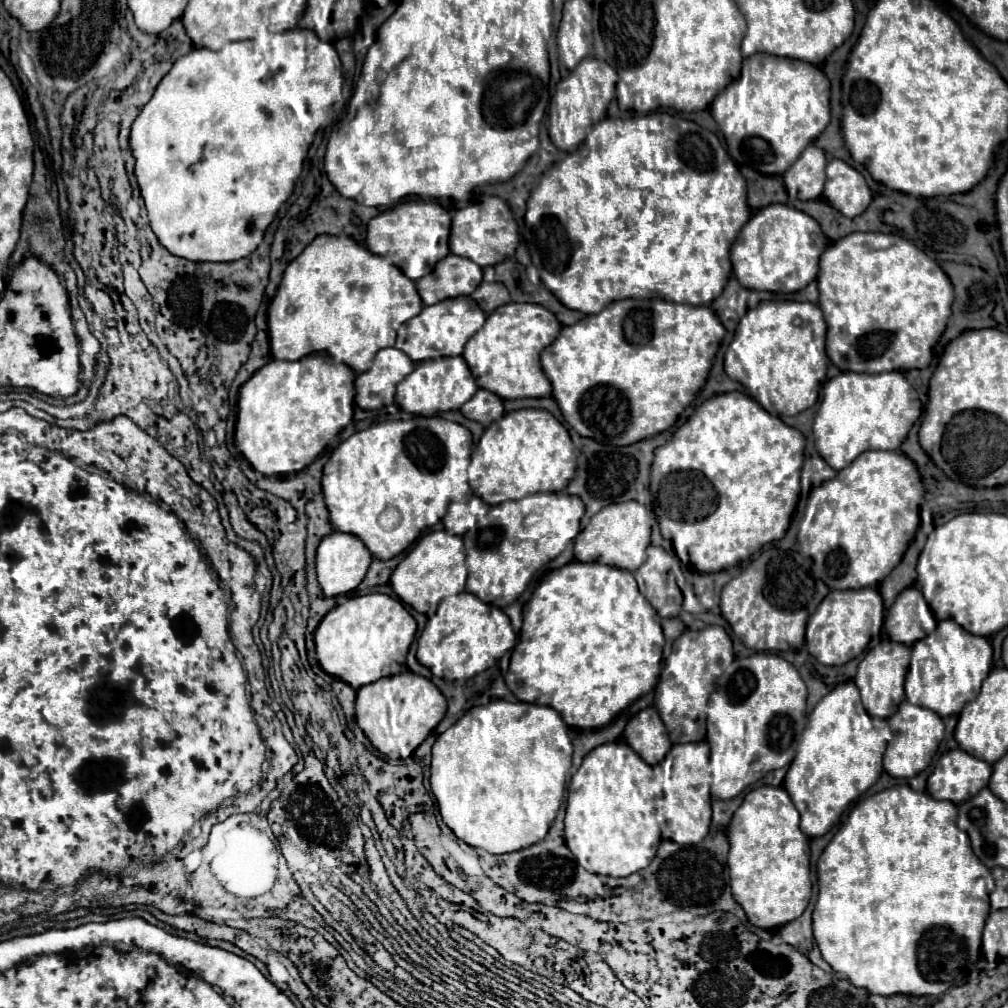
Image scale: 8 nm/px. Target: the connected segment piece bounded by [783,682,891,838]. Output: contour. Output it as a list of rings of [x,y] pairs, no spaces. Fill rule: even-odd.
[[[845,682],[835,686],[809,714],[809,724],[797,744],[797,754],[787,770],[787,776],[783,780],[785,790],[789,792],[795,808],[801,814],[801,830],[809,836],[823,836],[845,812],[845,808],[860,798],[867,788],[871,788],[881,770],[883,770],[883,754],[887,748],[887,742],[891,738],[891,730],[887,719],[869,716],[861,704],[861,696],[857,692],[857,686],[853,682]]]

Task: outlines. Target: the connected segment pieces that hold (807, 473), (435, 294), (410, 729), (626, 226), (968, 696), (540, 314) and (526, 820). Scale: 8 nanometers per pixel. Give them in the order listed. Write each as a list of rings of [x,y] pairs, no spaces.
[[[811,454],[811,456],[805,458],[801,480],[803,480],[803,484],[809,484],[811,488],[815,488],[815,486],[819,486],[821,482],[831,480],[835,474],[837,474],[837,472],[835,472],[831,466],[827,466],[827,462],[825,462],[819,454]]]
[[[449,254],[437,268],[415,282],[417,292],[425,306],[437,304],[447,298],[469,296],[481,282],[483,270],[469,258]]]
[[[401,672],[359,688],[355,718],[371,744],[391,760],[409,758],[445,716],[447,702],[439,688],[413,672]]]
[[[653,112],[653,114],[637,115],[629,119],[605,118],[605,120],[597,122],[577,152],[573,152],[565,160],[553,164],[543,174],[539,186],[531,192],[531,196],[527,200],[525,240],[531,250],[531,260],[533,260],[535,268],[539,270],[543,284],[559,298],[559,302],[563,306],[567,306],[571,310],[577,310],[583,314],[597,314],[609,302],[623,300],[623,298],[663,298],[663,300],[671,300],[671,302],[679,302],[679,304],[709,306],[717,296],[721,296],[721,292],[731,276],[729,248],[731,248],[733,240],[737,238],[737,232],[741,230],[741,226],[749,220],[749,216],[751,216],[751,208],[747,204],[745,178],[741,176],[739,168],[733,164],[727,150],[721,146],[719,138],[695,122],[673,118],[665,112]]]
[[[943,620],[935,632],[913,644],[911,666],[905,678],[905,694],[911,704],[921,704],[939,716],[959,714],[963,706],[977,698],[981,682],[991,670],[991,644],[983,636],[969,634],[955,620]]]
[[[505,304],[487,316],[483,328],[465,344],[463,358],[473,372],[479,388],[485,388],[503,400],[545,398],[551,396],[551,382],[545,376],[539,354],[557,338],[561,324],[547,308],[539,304]]]
[[[495,700],[487,706],[471,708],[451,728],[437,736],[437,742],[433,744],[429,784],[443,822],[459,840],[483,848],[489,854],[507,854],[529,848],[529,844],[547,836],[565,798],[571,756],[573,744],[567,736],[567,724],[553,708]]]

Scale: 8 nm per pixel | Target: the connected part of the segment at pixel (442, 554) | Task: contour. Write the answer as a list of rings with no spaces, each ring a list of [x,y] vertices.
[[[439,530],[425,534],[413,544],[405,560],[395,568],[391,576],[391,588],[413,610],[425,616],[433,616],[439,602],[445,596],[459,594],[465,590],[465,580],[467,580],[467,568],[465,568],[463,540],[459,536],[451,536],[445,530]]]

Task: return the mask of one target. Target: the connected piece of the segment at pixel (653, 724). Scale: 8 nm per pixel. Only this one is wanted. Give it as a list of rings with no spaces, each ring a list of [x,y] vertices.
[[[645,708],[631,718],[623,736],[625,742],[651,766],[659,764],[671,750],[669,734],[655,708]]]

